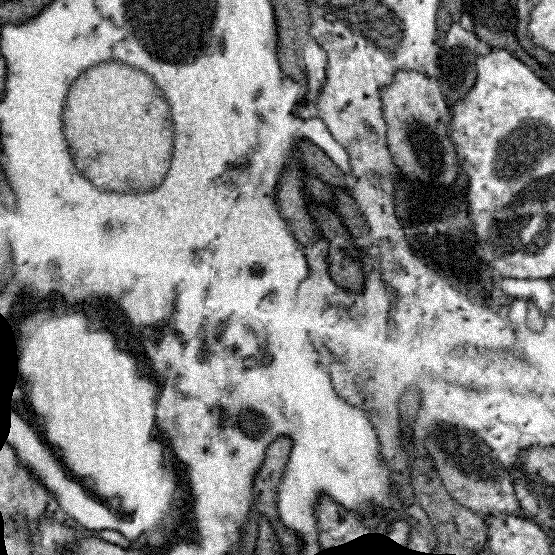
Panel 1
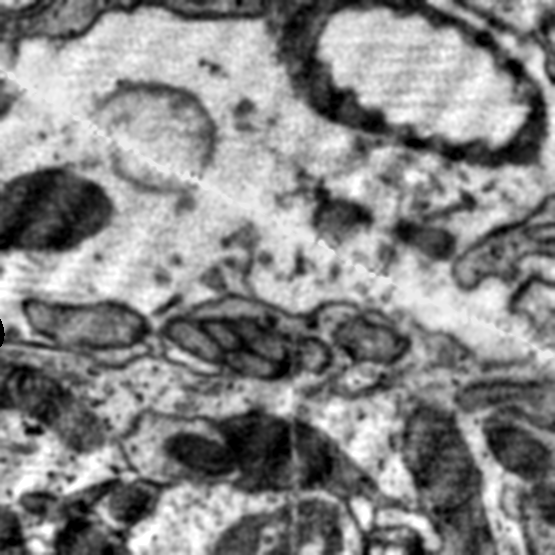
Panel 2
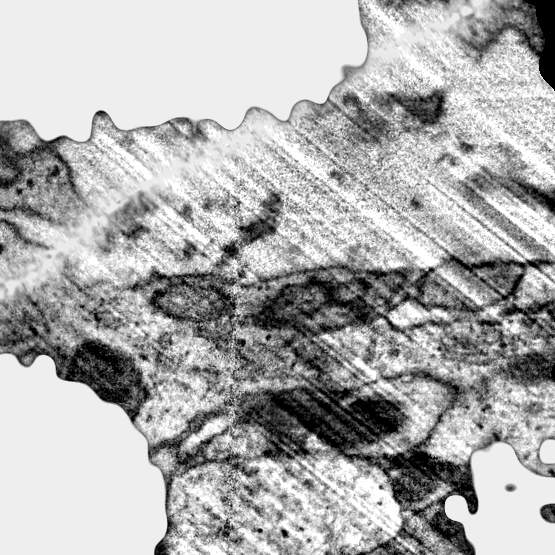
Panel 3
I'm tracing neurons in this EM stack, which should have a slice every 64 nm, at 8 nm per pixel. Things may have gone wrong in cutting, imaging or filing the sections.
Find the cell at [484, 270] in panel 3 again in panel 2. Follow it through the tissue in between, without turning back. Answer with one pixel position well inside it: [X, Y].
[108, 326]

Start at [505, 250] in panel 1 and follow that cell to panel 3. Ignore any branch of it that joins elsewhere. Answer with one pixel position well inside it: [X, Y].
[264, 526]

